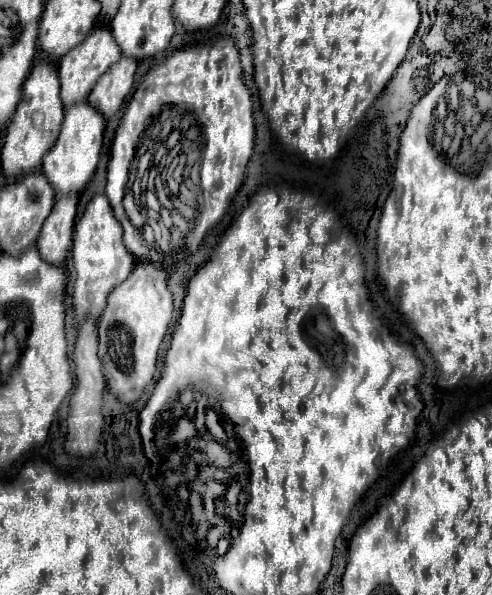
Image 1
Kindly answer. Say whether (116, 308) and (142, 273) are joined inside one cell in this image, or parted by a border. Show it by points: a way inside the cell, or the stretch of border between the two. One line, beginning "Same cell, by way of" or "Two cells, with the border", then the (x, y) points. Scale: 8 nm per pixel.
Same cell, by way of (130, 294)

